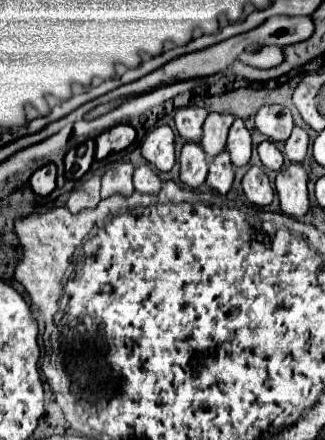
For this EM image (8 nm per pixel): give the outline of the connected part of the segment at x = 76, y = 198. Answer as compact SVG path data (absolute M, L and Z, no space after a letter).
M97 175L89 177L87 181L83 181L81 187L79 187L77 191L73 191L71 197L67 199L67 203L65 203L67 209L69 209L71 213L79 213L79 211L83 211L83 209L93 209L93 207L97 207L97 203L101 201L101 197L99 197L99 187L101 187L101 177L97 177Z

